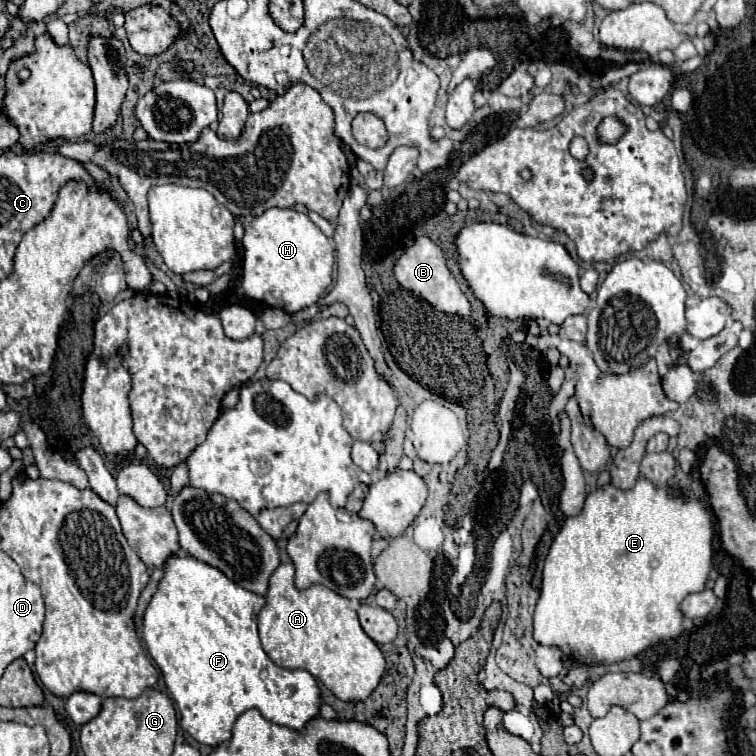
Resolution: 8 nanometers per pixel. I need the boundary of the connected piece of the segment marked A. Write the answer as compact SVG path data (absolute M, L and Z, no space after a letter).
M291 562L281 564L269 580L269 590L265 594L265 606L259 614L259 636L261 636L263 650L277 666L287 668L287 670L307 670L343 702L365 700L377 688L385 672L385 658L379 646L359 626L357 612L349 606L349 600L321 584L313 584L307 590L297 590L293 586L293 564Z

